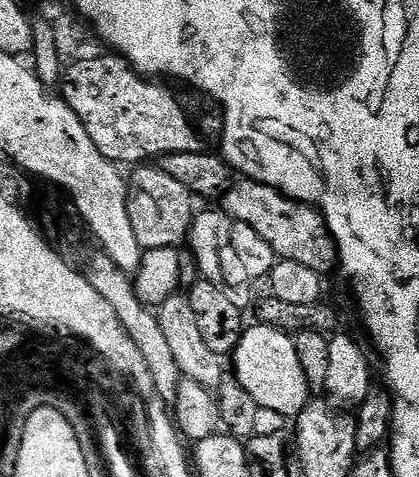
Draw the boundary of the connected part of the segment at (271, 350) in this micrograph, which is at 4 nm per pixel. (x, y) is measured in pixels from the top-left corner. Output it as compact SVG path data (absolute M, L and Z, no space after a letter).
M259 322L253 324L253 328L252 325L245 327L237 344L234 374L260 408L276 410L287 418L294 418L310 402L310 389L298 360L294 339L287 332L279 332Z

